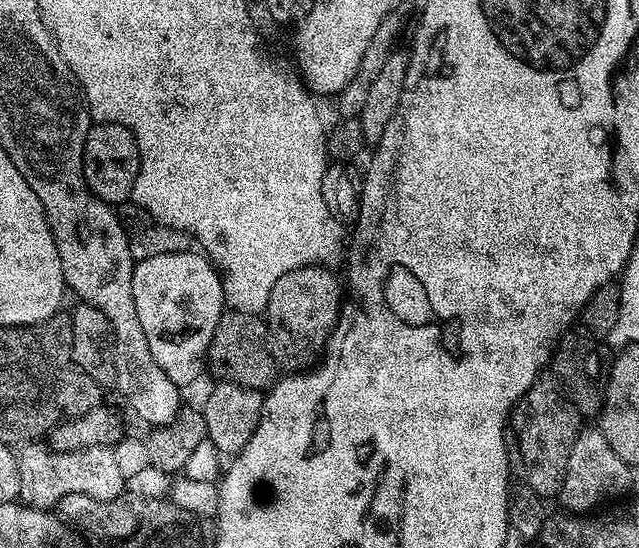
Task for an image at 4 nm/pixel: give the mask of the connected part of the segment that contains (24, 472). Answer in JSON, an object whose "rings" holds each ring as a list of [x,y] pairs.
{"rings":[[[24,444],[18,450],[19,488],[18,500],[33,509],[50,510],[51,505],[66,502],[69,495],[91,497],[94,501],[112,501],[125,492],[125,470],[115,458],[114,448],[98,445],[51,456],[45,446]]]}

